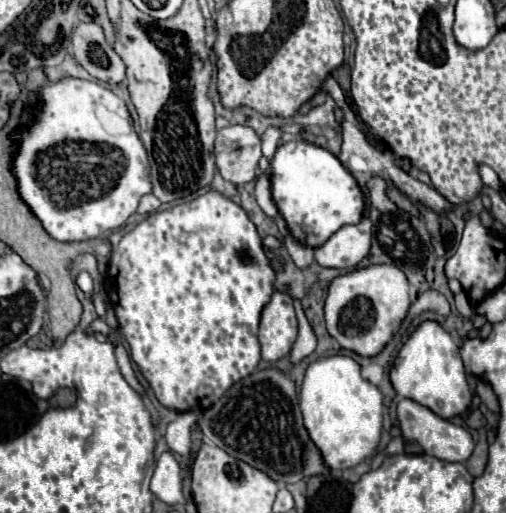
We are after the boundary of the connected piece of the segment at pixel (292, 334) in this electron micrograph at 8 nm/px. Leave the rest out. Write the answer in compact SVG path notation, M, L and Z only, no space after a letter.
M274 292L260 316L260 346L262 358L276 362L288 356L298 334L298 322L292 306L292 298L284 292Z

